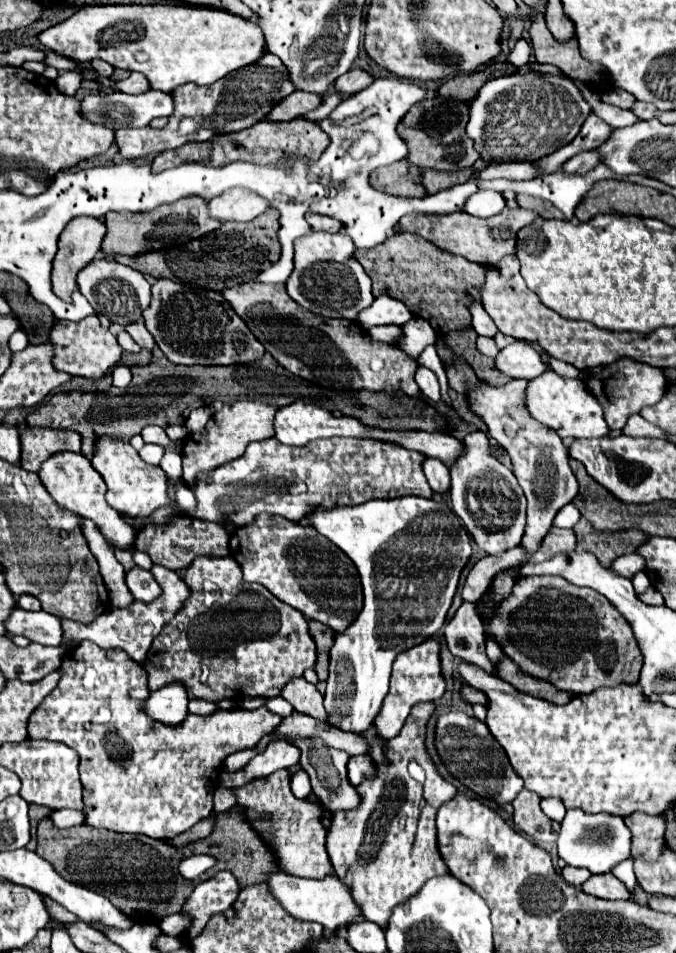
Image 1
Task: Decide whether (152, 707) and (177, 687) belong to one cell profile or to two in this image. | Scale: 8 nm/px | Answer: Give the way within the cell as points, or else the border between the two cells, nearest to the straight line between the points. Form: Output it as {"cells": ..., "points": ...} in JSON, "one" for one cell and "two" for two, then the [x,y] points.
{"cells":"one","points":[[164,694]]}

